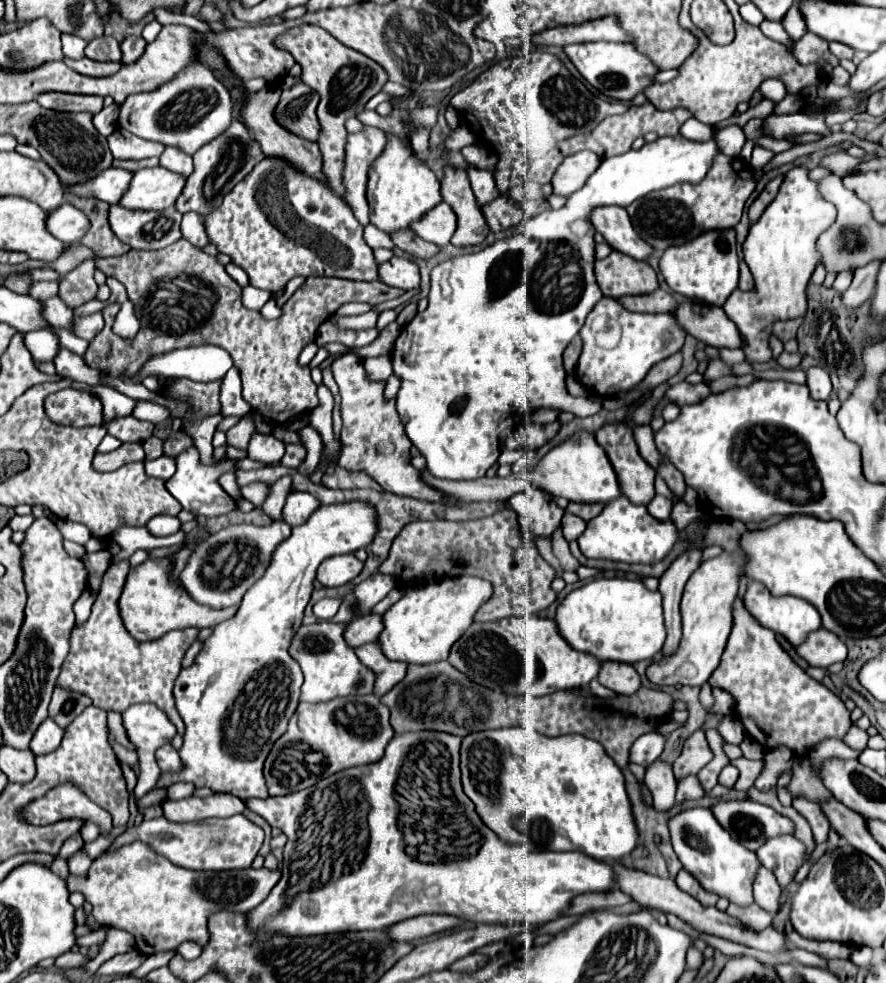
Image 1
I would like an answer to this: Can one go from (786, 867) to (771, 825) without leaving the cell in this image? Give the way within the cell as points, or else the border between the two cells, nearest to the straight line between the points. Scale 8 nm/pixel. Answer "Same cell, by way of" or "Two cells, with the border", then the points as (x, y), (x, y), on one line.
Two cells, with the border (755, 851), (757, 851), (763, 844), (765, 844), (765, 842), (768, 839), (773, 839), (774, 837), (780, 835), (793, 835)

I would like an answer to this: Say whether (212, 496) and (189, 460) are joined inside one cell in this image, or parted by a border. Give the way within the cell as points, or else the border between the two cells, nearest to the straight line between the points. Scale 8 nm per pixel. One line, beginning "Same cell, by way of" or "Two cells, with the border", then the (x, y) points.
Same cell, by way of (198, 479)

